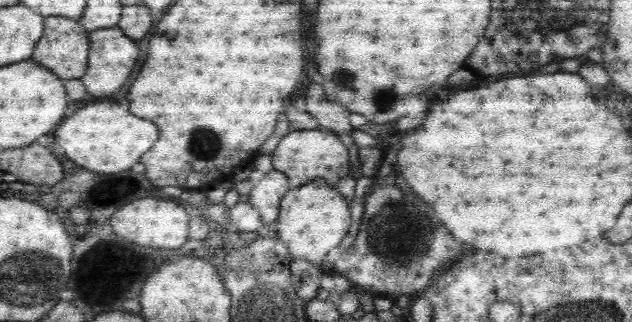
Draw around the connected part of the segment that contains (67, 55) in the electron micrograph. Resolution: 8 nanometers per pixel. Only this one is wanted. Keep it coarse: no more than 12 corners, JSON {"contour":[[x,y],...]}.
{"contour":[[44,17],[31,58],[66,81],[84,76],[88,34]]}

